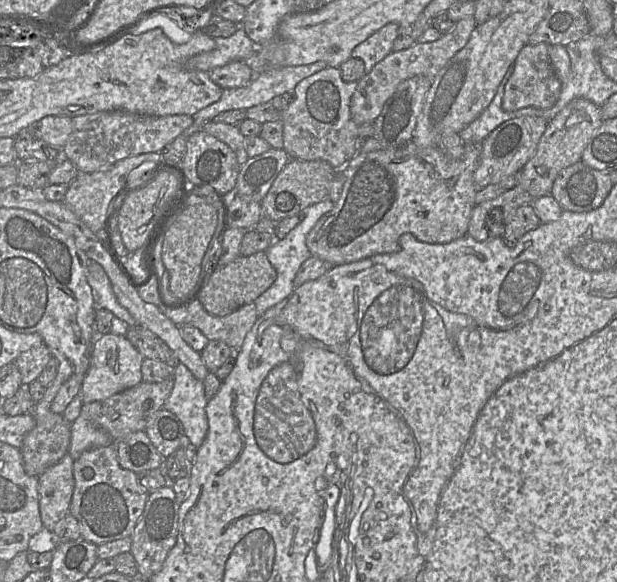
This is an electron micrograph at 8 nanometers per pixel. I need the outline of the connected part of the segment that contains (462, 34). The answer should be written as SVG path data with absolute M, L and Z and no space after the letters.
M469 16L458 21L453 29L440 39L428 43L415 43L402 51L391 52L378 62L370 71L358 81L357 88L351 98L350 112L352 120L361 126L374 123L381 114L386 101L393 95L397 86L403 80L414 76L424 76L433 80L447 62L468 43L476 27L474 16Z

